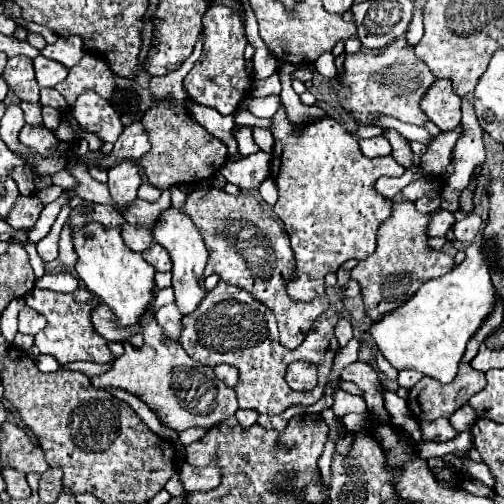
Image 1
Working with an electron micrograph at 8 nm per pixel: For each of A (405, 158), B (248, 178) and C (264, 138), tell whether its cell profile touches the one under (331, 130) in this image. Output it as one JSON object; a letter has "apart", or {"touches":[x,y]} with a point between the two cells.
{"A":{"touches":[398,162]},"B":{"touches":[270,164]},"C":{"touches":[274,140]}}

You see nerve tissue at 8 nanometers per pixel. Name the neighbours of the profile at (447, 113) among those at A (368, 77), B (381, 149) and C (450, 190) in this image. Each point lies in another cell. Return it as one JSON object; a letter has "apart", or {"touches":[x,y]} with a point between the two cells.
{"A":{"touches":[421,99]},"B":"apart","C":{"touches":[460,112]}}

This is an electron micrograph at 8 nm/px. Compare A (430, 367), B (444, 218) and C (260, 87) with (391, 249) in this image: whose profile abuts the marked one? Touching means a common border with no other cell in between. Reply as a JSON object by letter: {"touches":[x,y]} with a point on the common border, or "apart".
{"A":{"touches":[414,292]},"B":{"touches":[426,227]},"C":"apart"}

